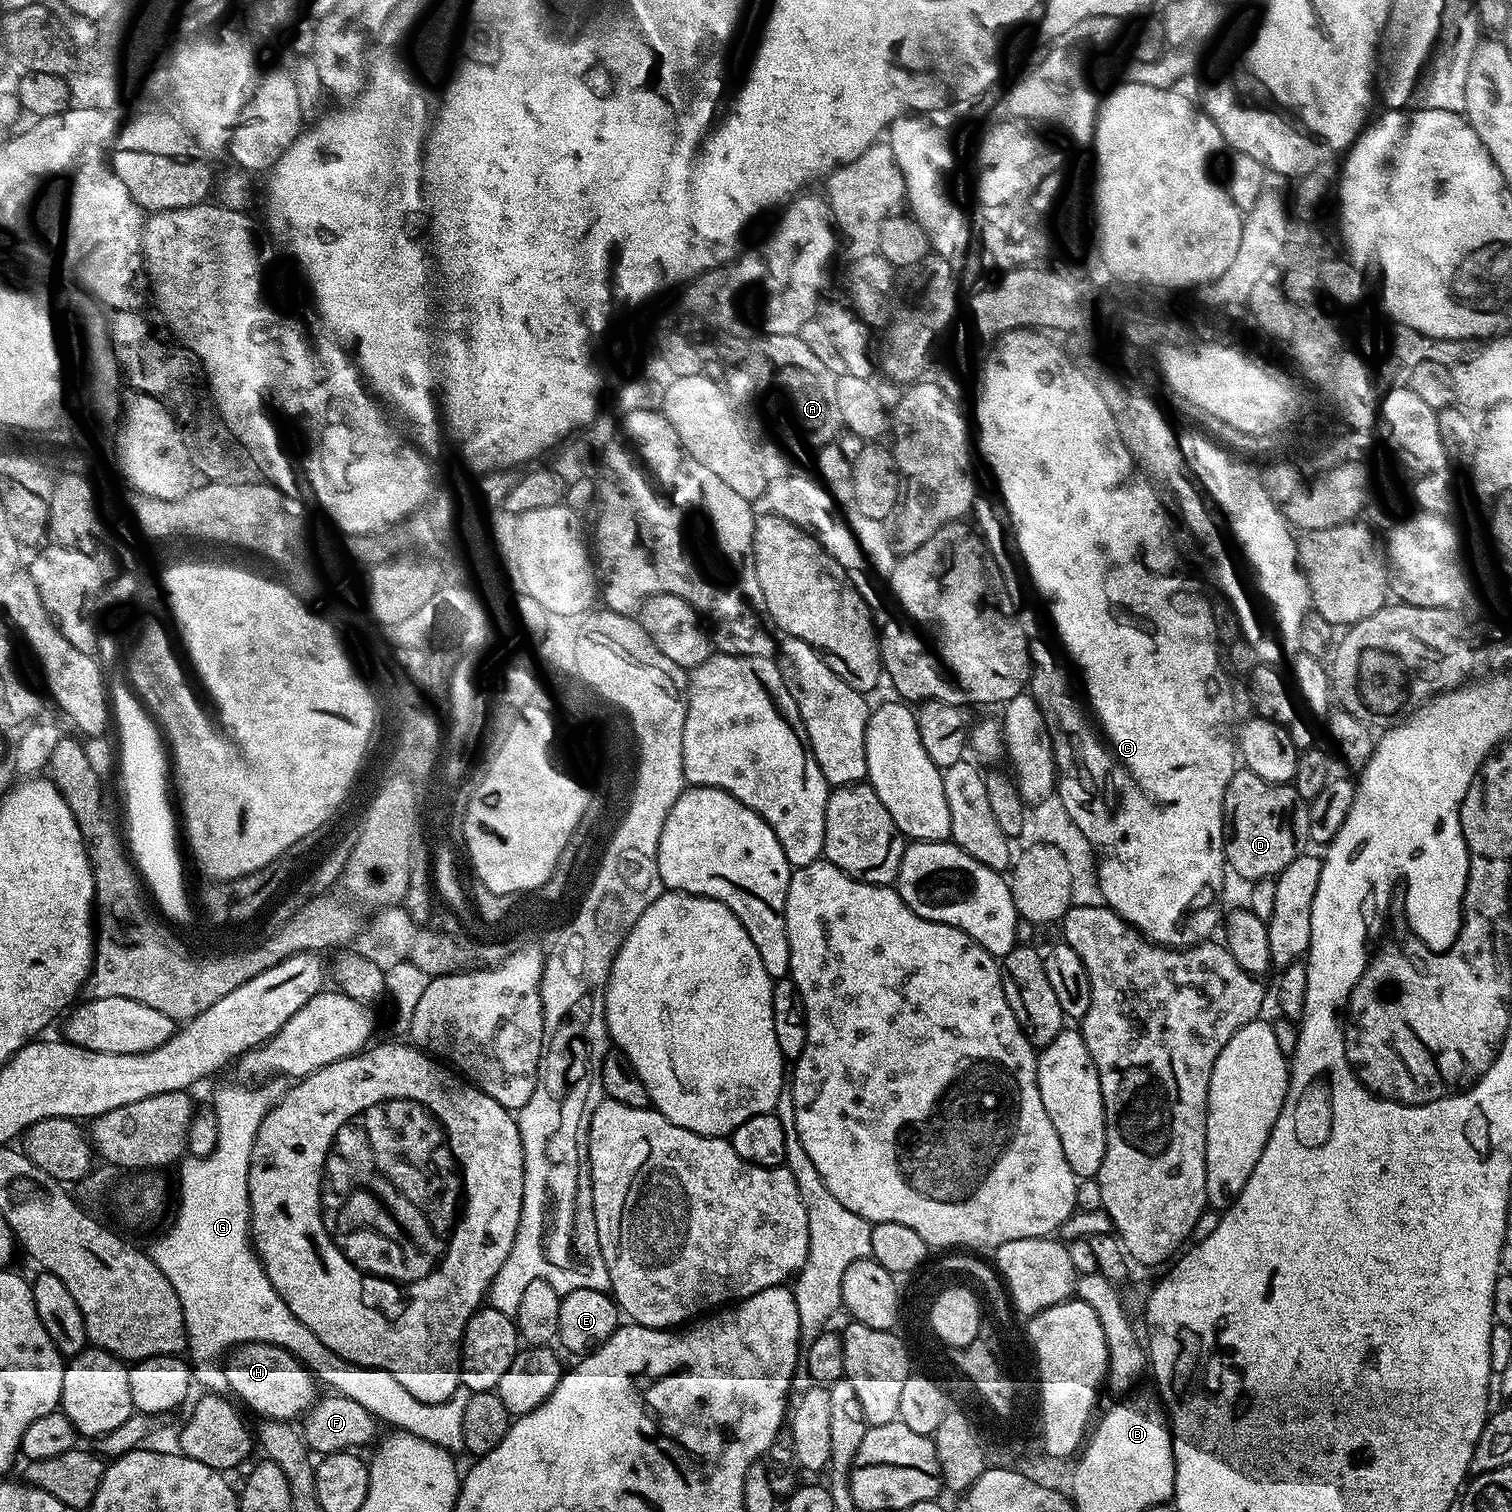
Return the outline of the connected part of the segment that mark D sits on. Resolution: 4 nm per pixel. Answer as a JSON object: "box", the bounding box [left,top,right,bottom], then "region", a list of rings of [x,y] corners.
{"box":[1222,784,1298,884],"region":[[[1229,784],[1222,792],[1223,811],[1228,812],[1228,829],[1222,846],[1225,863],[1229,871],[1250,884],[1278,876],[1298,855],[1293,791],[1275,785],[1253,785]]]}

